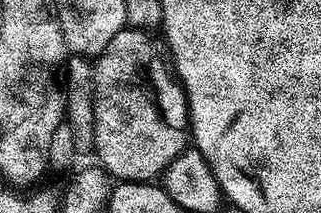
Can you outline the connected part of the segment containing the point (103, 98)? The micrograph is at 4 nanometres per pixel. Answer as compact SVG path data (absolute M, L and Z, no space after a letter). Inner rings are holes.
M126 27L107 43L107 47L98 53L91 65L93 74L93 110L95 111L95 157L98 157L100 168L110 178L122 181L143 181L153 183L164 174L165 168L187 148L187 137L182 131L169 127L163 115L157 109L152 92L137 80L144 78L149 61L155 56L153 41L146 30L141 27Z

